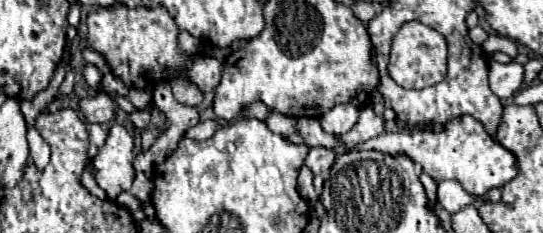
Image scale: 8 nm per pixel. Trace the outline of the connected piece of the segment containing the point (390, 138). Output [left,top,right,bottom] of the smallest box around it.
[356,115,518,197]

